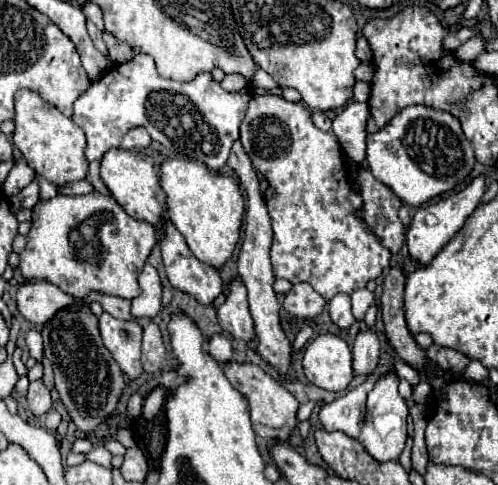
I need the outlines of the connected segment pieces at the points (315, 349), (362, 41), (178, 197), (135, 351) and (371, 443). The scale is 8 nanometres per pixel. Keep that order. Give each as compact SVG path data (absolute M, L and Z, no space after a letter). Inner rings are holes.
M332 333L318 335L308 343L302 365L306 379L328 391L344 391L354 375L350 347Z
M358 37L358 47L356 47L356 55L360 61L370 61L372 59L372 51L370 51L370 43L366 37Z
M172 159L164 161L160 167L162 189L168 195L166 215L174 227L184 235L190 251L202 263L212 267L222 267L234 253L234 247L240 239L240 227L244 217L244 195L236 179L230 175L208 169L196 161Z
M108 313L100 315L100 333L106 349L112 353L120 369L130 377L138 379L142 375L140 363L140 341L142 341L142 327L136 319L122 321L114 319Z
M388 371L382 375L382 379L374 385L374 389L368 393L366 403L366 419L362 425L362 433L358 441L366 447L366 451L378 459L378 461L390 461L398 459L404 445L406 445L406 417L408 417L408 405L398 395L398 381L400 377L394 371Z

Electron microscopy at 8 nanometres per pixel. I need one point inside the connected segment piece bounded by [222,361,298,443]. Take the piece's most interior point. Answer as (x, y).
(273, 410)

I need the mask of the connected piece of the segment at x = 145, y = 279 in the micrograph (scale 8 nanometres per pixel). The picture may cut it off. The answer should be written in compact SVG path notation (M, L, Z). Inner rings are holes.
M146 263L144 269L138 273L138 283L140 283L142 293L130 301L132 315L136 319L152 319L152 317L156 317L156 313L162 307L162 301L160 301L162 285L160 285L158 271L150 263Z

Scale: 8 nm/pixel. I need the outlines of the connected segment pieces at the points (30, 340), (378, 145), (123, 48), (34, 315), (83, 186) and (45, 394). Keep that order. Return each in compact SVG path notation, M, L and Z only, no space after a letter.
M28 331L26 333L26 345L30 351L30 357L36 359L36 363L42 363L42 335L38 331Z
M426 105L404 107L382 129L366 135L366 161L372 175L390 187L404 205L420 207L432 197L454 189L468 177L476 159L460 121Z
M102 31L102 39L104 39L104 43L106 43L108 51L110 51L110 59L112 59L114 65L118 65L118 63L126 63L126 61L130 61L130 59L134 57L132 47L128 47L124 41L118 41L112 33Z
M26 281L16 293L18 311L34 325L44 325L62 307L74 303L72 295L60 291L60 287L48 281Z
M78 181L78 183L72 183L72 185L60 187L60 193L64 193L64 195L84 195L84 193L90 193L90 191L94 191L94 187L88 181Z
M34 381L30 383L30 389L28 389L28 409L40 417L44 415L50 407L52 407L52 399L50 399L50 389L46 389L42 385L42 381Z

